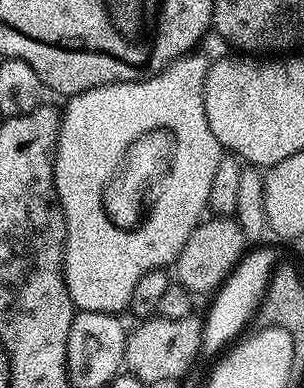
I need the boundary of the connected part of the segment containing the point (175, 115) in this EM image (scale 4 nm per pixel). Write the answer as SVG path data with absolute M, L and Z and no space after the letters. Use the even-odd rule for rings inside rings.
M197 54L182 55L160 75L154 75L151 79L140 79L137 83L104 83L101 87L92 87L72 96L66 102L69 104L63 107L56 162L59 178L55 186L57 197L61 200L61 211L65 215L65 284L71 293L74 308L83 311L124 312L129 306L131 293L135 289L135 284L139 282L139 277L143 277L148 271L168 268L168 263L169 266L176 264L177 255L183 249L187 237L191 237L191 233L206 214L211 181L215 177L215 169L219 169L223 148L221 142L211 133L211 125L207 125L205 112L205 78L209 72L210 60ZM157 151L161 151L161 167L157 167Z

